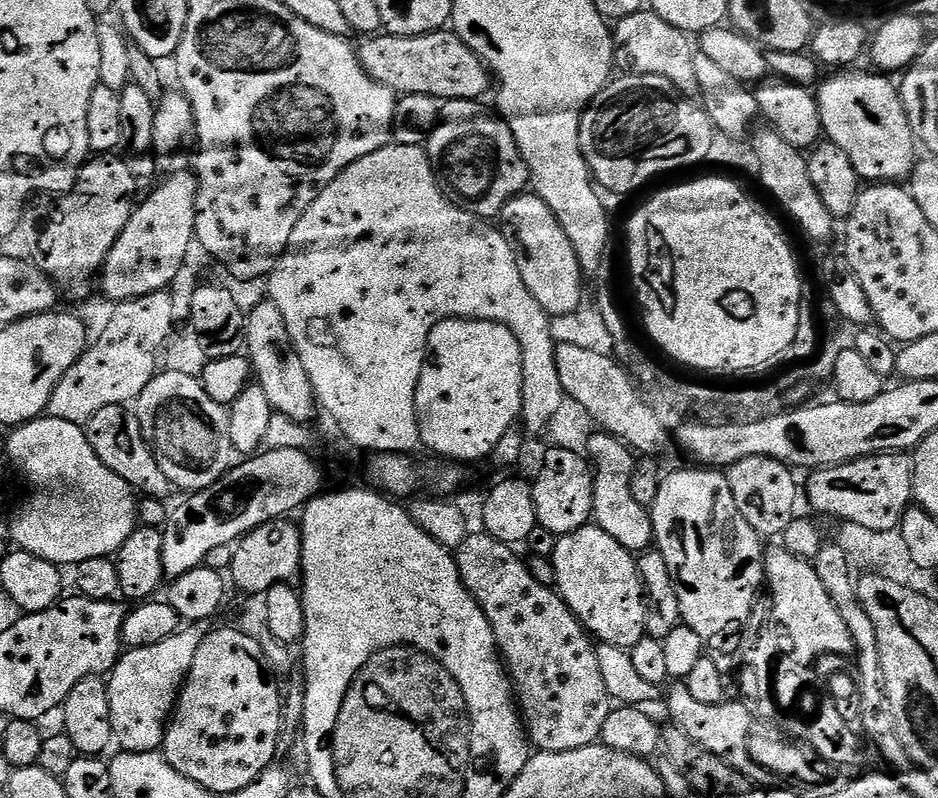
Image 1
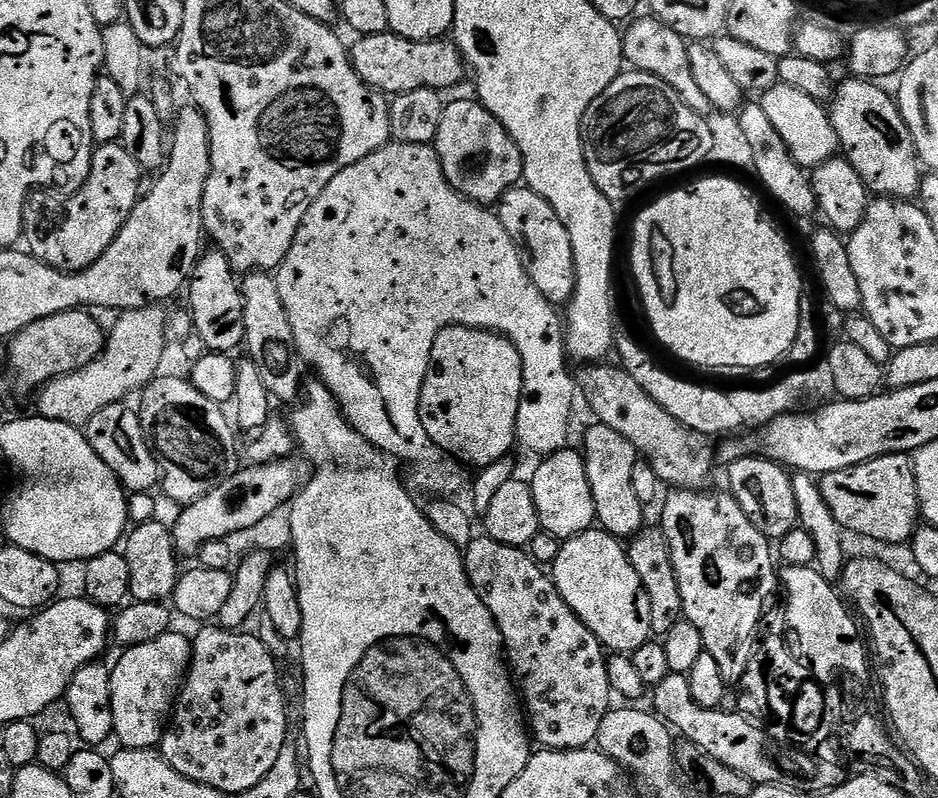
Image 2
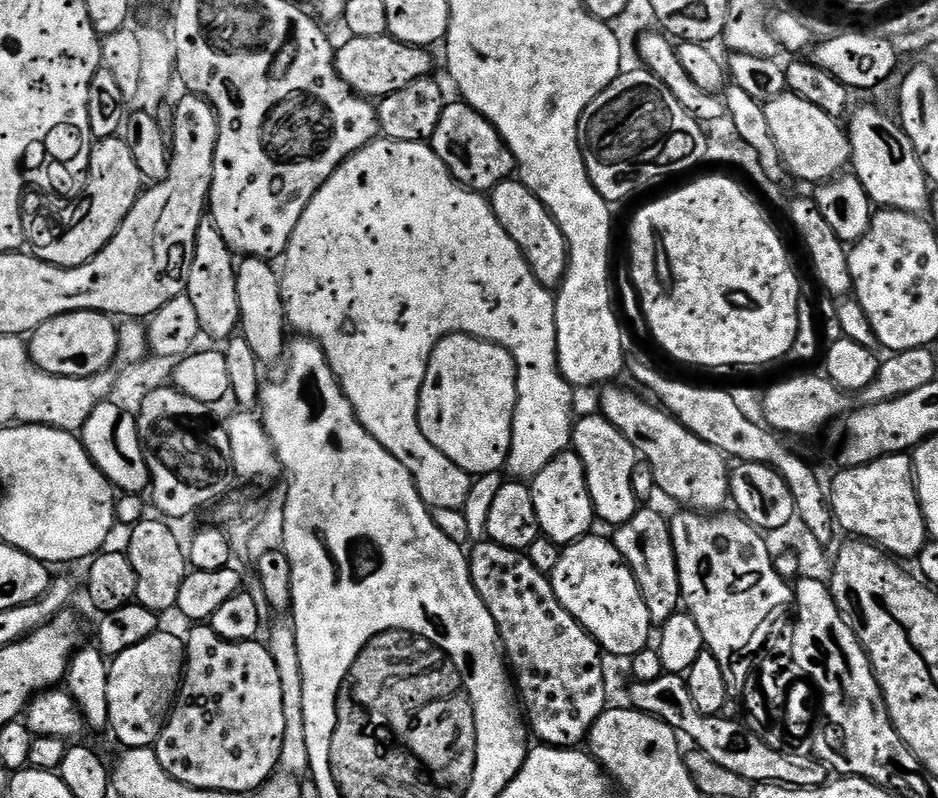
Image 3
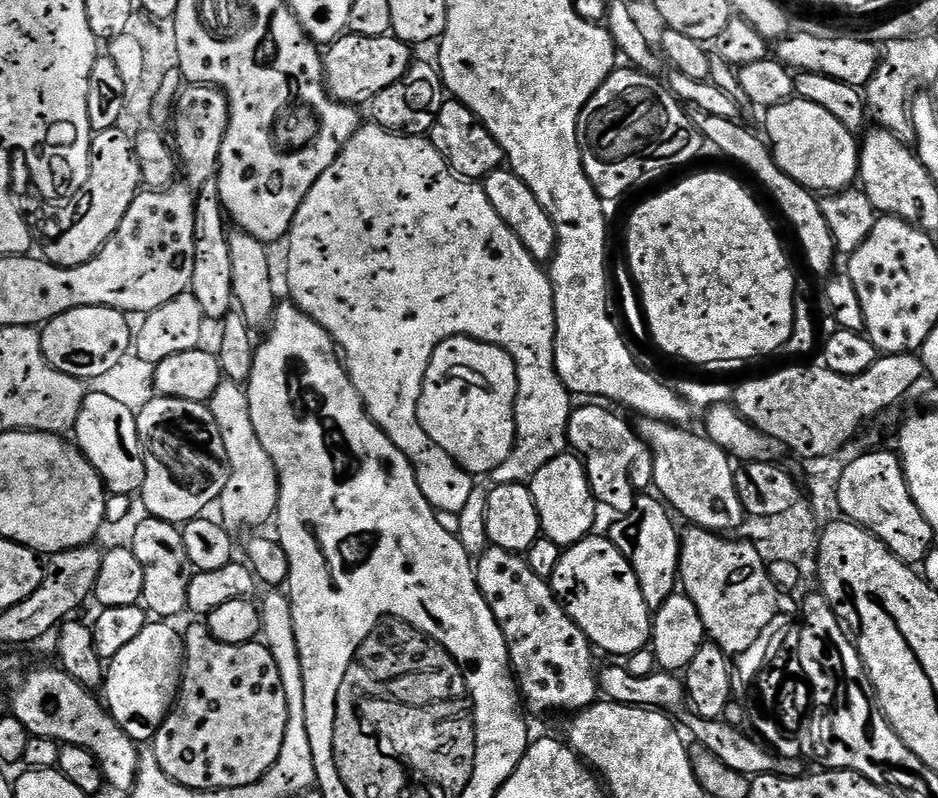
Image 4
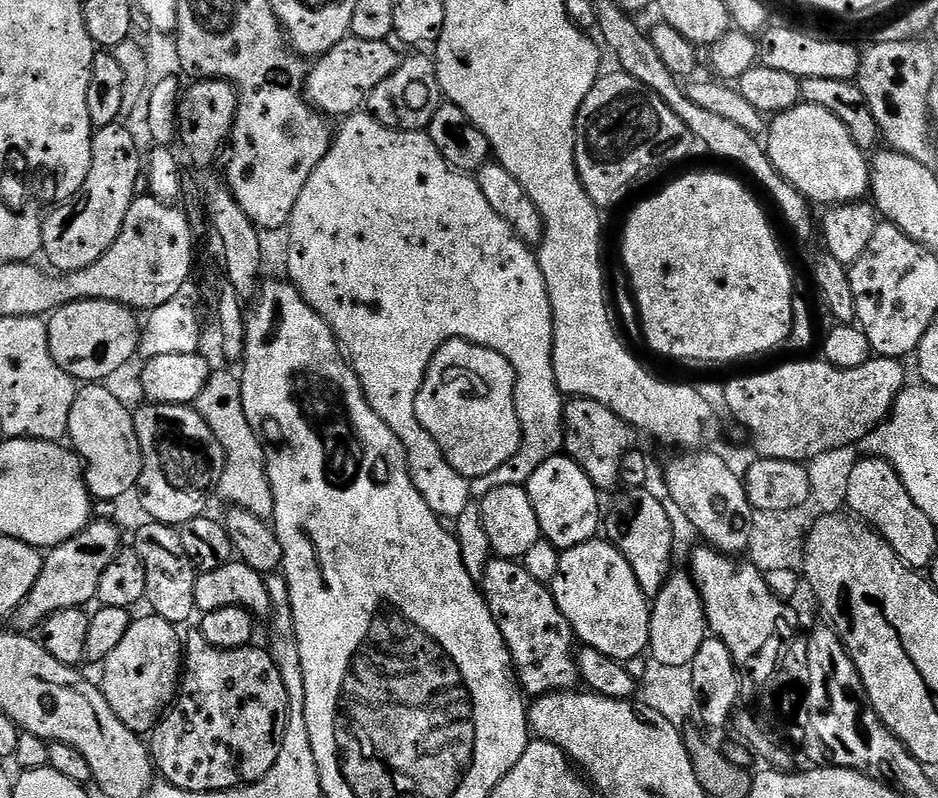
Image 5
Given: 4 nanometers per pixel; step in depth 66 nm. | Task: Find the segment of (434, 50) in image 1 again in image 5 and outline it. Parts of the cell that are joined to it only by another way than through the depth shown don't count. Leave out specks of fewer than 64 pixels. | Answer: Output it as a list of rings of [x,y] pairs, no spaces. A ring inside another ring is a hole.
[[[351,34],[344,37],[338,46],[311,65],[306,81],[306,95],[313,108],[329,118],[347,118],[363,109],[369,92],[378,82],[390,78],[398,70],[402,56],[391,48],[388,40],[367,40]]]

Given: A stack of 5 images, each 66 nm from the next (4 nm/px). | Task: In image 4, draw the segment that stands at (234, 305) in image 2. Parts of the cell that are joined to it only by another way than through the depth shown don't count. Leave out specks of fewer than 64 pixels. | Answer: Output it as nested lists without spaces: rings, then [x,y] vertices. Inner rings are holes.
[[[212,177],[197,191],[195,208],[195,266],[191,294],[195,296],[207,319],[224,319],[231,313],[233,301],[233,271],[226,218],[221,206],[218,180]]]

